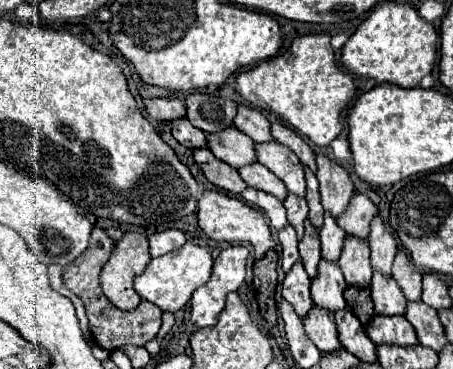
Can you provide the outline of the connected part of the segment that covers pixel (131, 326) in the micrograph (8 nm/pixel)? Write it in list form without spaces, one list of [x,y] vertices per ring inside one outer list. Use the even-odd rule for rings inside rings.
[[[94,228],[88,252],[84,252],[76,262],[72,262],[64,268],[64,274],[62,274],[64,286],[84,302],[86,314],[88,314],[88,320],[90,320],[90,330],[92,330],[92,336],[96,338],[98,346],[102,346],[106,350],[114,350],[114,348],[124,346],[128,342],[134,344],[134,346],[144,346],[146,342],[150,342],[158,334],[160,324],[162,324],[162,320],[160,320],[162,310],[152,306],[146,300],[132,312],[120,312],[118,308],[114,308],[110,304],[110,300],[104,296],[104,292],[100,288],[98,276],[100,276],[102,266],[108,262],[114,246],[116,246],[114,240],[102,228]]]

